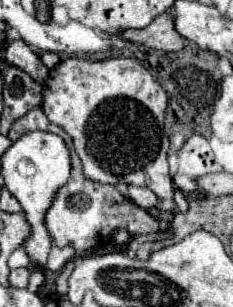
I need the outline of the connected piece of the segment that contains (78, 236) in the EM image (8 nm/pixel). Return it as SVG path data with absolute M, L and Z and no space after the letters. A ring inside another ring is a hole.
M49 125L51 133L57 133L59 137L63 137L63 141L67 143L67 149L71 153L71 163L73 163L73 169L71 169L71 177L67 181L67 185L63 185L51 207L47 209L47 215L45 215L45 227L53 239L53 243L57 247L73 247L77 251L87 251L95 245L99 245L101 241L107 241L111 237L111 233L115 229L127 229L131 235L147 235L151 231L157 231L159 229L159 221L155 221L145 209L137 207L133 201L129 201L127 197L123 197L113 185L101 185L97 181L91 181L83 175L83 167L81 167L81 159L73 147L73 139L57 125ZM71 195L81 195L85 197L85 205L75 205L75 209L69 209L69 197Z

